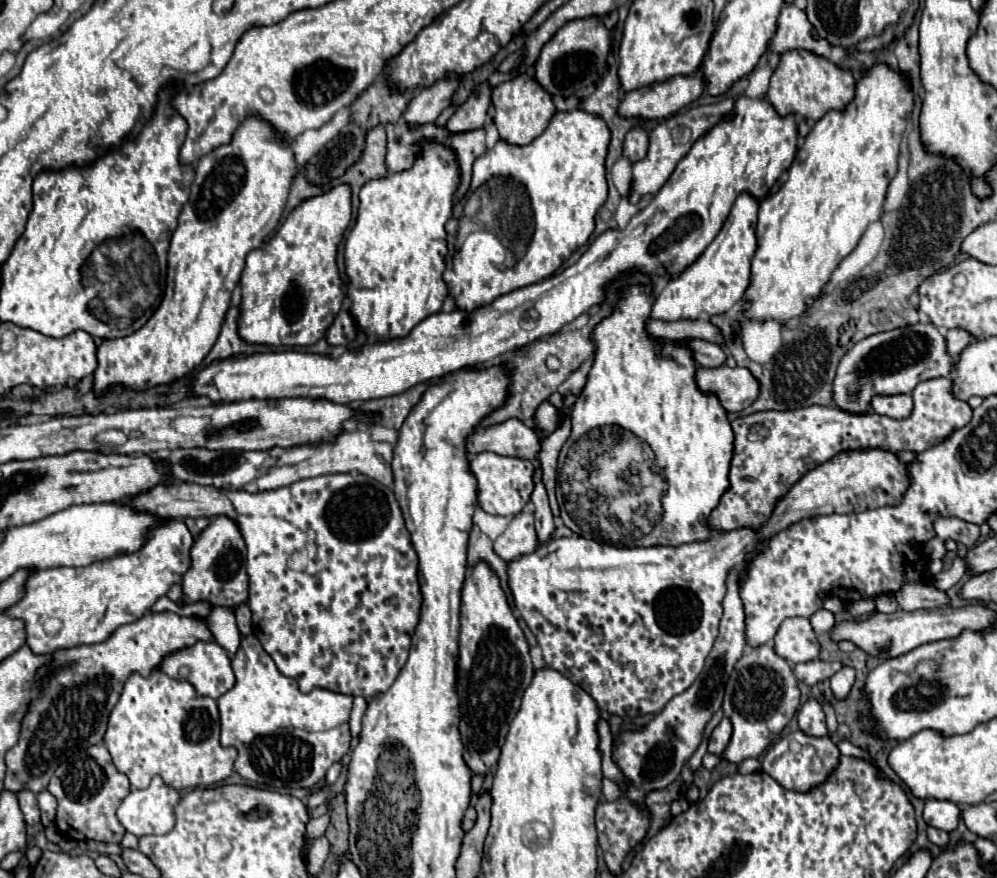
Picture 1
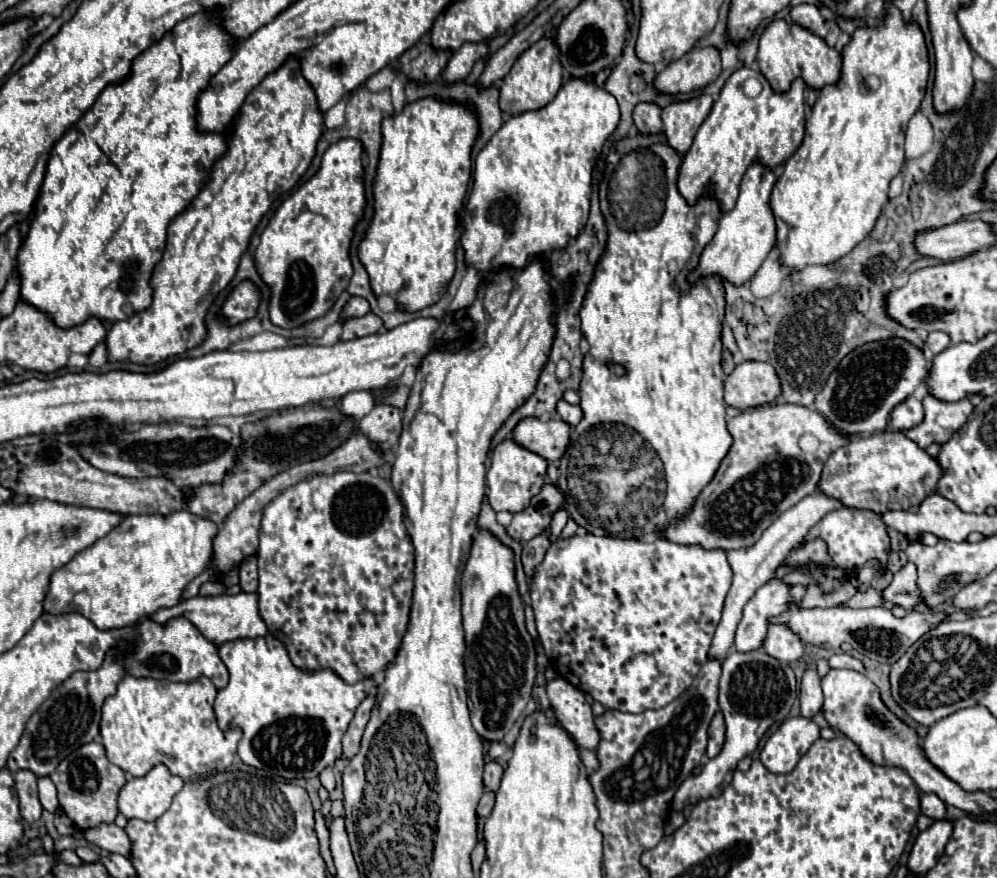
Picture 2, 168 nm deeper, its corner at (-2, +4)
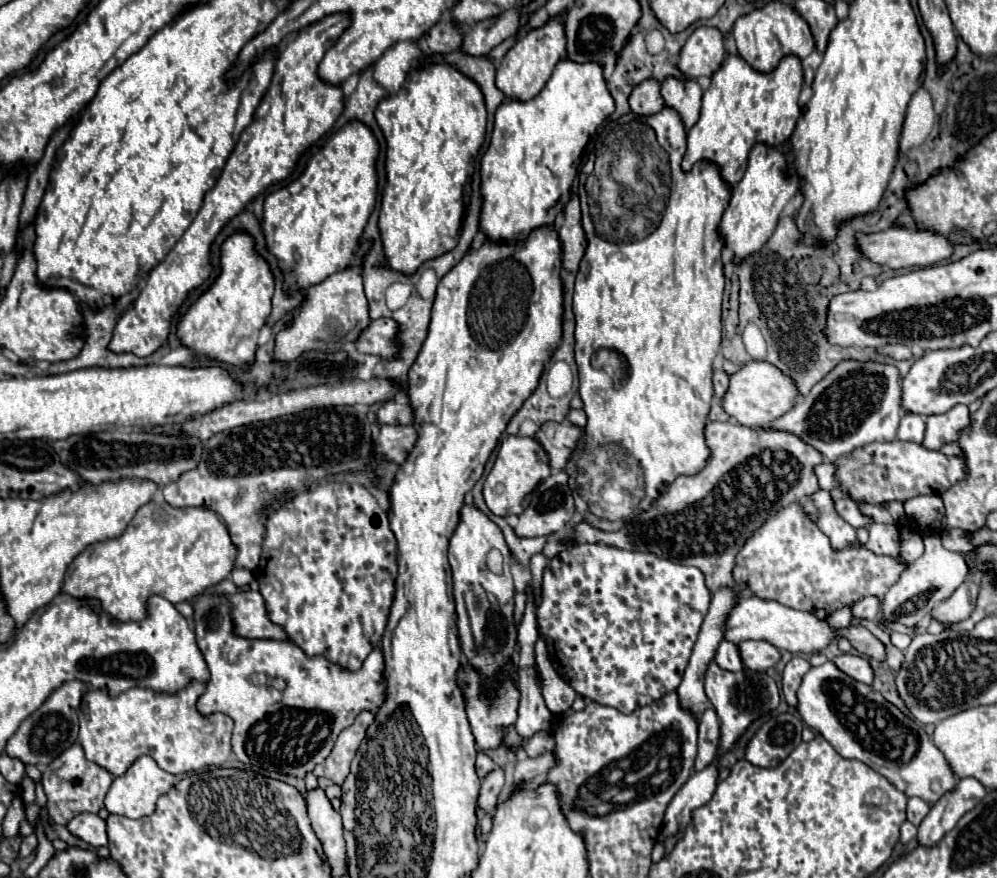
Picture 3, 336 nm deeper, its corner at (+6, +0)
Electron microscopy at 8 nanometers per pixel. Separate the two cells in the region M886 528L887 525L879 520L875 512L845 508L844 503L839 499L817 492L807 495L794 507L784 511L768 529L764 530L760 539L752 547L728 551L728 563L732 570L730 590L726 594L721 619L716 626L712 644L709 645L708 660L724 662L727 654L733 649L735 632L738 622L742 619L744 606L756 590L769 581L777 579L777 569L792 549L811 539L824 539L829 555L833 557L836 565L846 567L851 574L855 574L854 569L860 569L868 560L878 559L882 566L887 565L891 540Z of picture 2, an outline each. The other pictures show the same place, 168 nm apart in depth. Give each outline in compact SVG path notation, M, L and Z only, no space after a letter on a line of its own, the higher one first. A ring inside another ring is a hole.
M817 492L813 495L807 495L794 507L784 511L778 519L775 519L752 547L727 552L728 563L732 570L730 590L726 594L721 619L716 626L712 644L709 645L708 660L724 662L727 654L733 649L738 622L742 619L744 606L748 603L748 600L760 587L773 579L777 579L779 565L783 564L784 558L790 554L792 549L802 544L804 537L814 525L818 524L827 513L843 508L845 508L845 505L839 499L829 497L824 493Z
M843 508L827 513L818 524L810 529L803 542L817 538L824 539L829 555L833 557L836 565L846 567L851 574L855 574L854 569L860 569L868 560L878 559L882 566L887 565L888 553L891 551L891 540L886 528L887 525L879 520L875 512Z

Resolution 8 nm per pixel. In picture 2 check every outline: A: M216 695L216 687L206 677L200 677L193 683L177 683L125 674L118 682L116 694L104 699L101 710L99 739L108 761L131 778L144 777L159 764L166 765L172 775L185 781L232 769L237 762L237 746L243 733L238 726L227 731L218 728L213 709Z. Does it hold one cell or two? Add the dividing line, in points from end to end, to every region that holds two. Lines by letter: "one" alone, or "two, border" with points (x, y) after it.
A: one

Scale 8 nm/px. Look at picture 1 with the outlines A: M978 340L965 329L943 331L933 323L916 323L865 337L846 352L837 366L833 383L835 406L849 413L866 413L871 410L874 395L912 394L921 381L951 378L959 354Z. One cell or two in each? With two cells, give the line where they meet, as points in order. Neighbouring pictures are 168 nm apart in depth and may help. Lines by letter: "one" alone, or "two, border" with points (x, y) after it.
A: two, border (944, 331), (948, 352), (956, 358)

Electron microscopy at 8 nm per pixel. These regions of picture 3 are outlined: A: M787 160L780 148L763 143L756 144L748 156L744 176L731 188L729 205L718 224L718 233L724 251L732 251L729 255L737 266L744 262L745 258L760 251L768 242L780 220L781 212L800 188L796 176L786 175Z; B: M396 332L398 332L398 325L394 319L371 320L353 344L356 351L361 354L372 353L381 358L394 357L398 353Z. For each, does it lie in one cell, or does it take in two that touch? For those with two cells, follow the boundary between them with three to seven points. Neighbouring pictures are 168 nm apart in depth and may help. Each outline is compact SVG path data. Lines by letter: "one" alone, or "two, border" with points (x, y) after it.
A: one
B: one

